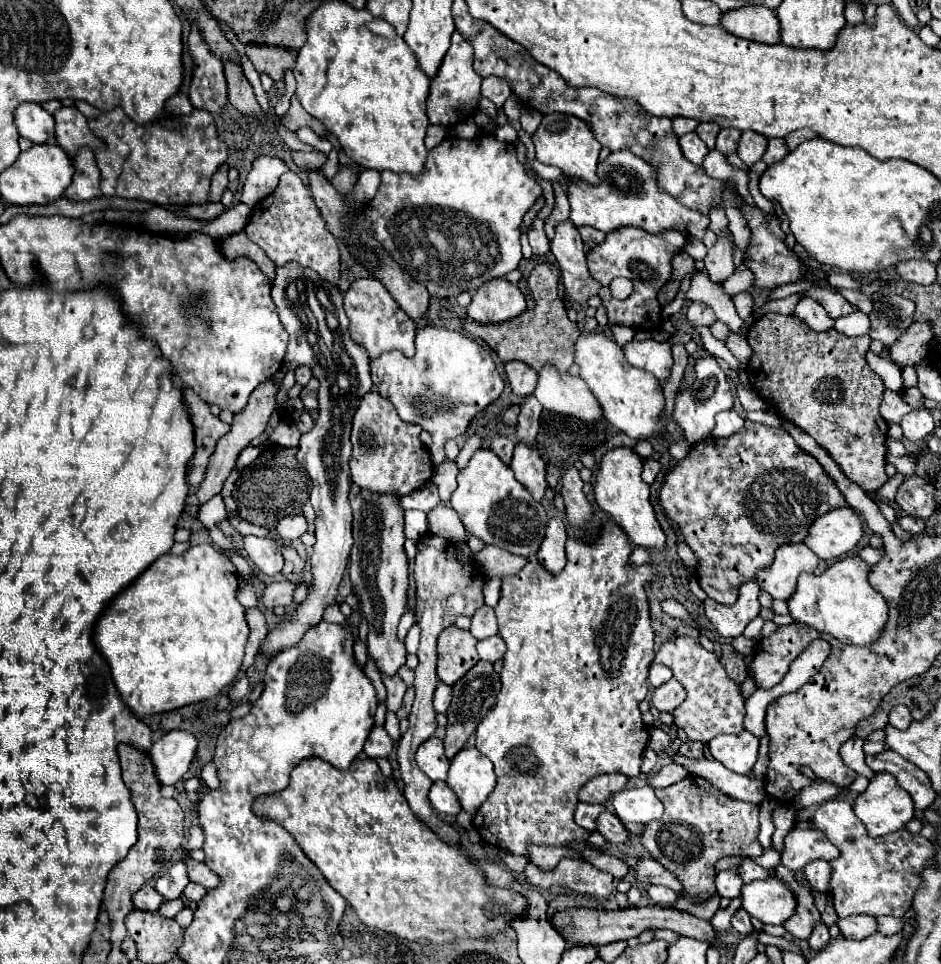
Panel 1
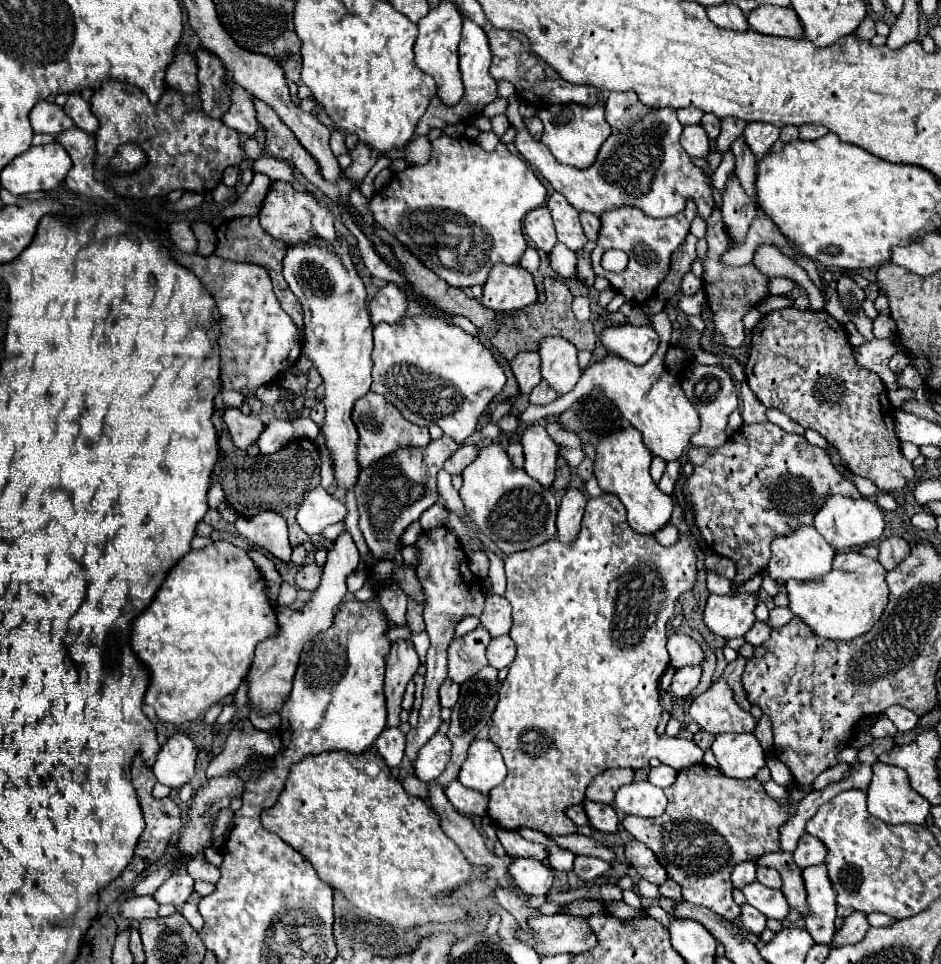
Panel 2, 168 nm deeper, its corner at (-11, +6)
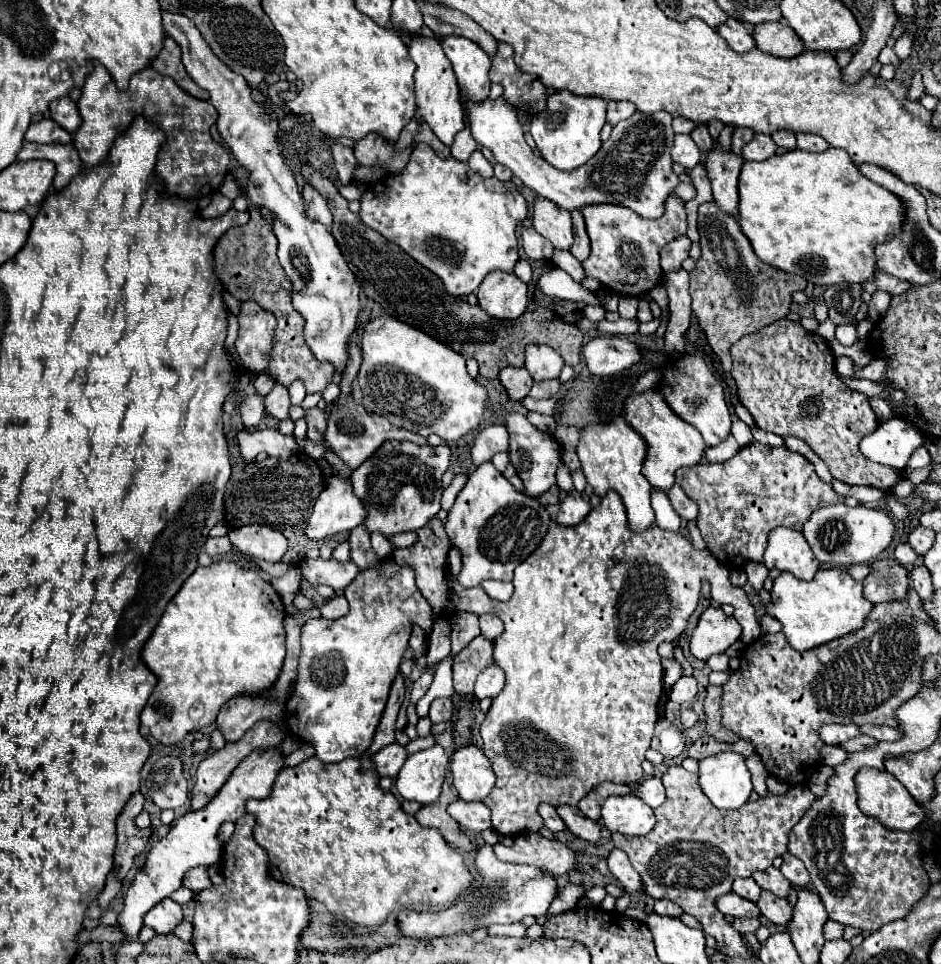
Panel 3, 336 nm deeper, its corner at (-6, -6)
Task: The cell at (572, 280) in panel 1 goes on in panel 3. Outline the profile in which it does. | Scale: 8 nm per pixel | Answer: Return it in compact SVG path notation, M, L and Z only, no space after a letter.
M538 197L534 203L534 215L532 215L534 229L546 237L556 249L570 251L570 245L574 243L572 233L572 217L566 213L566 209L554 205L548 199Z

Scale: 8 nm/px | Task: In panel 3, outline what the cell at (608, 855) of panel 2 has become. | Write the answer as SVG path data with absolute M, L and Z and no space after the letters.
M534 833L518 835L514 839L512 847L496 843L494 845L494 853L496 853L496 857L500 861L534 865L534 867L538 867L542 871L552 873L554 877L578 869L576 853L570 847L566 847L560 841L544 839L538 833L536 835Z

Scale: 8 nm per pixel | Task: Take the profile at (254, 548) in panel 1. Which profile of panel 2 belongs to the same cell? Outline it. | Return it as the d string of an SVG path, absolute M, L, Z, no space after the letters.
M263 511L253 517L239 517L235 521L235 529L255 547L269 551L271 555L275 555L285 563L289 561L291 545L289 545L287 523L279 513Z

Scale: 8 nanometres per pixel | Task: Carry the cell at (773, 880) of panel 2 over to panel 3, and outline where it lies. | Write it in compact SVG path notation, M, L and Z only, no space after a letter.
M762 889L760 893L760 899L758 899L758 907L762 911L764 917L768 917L772 923L776 925L786 925L790 921L790 915L792 915L792 907L788 905L786 899L780 899L776 897L774 893Z

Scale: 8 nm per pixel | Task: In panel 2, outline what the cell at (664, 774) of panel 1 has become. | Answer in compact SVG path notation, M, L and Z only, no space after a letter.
M659 765L659 767L655 767L655 769L649 771L649 783L657 785L661 789L669 787L675 781L675 777L677 777L677 771L671 769L671 767L667 767L667 765Z

